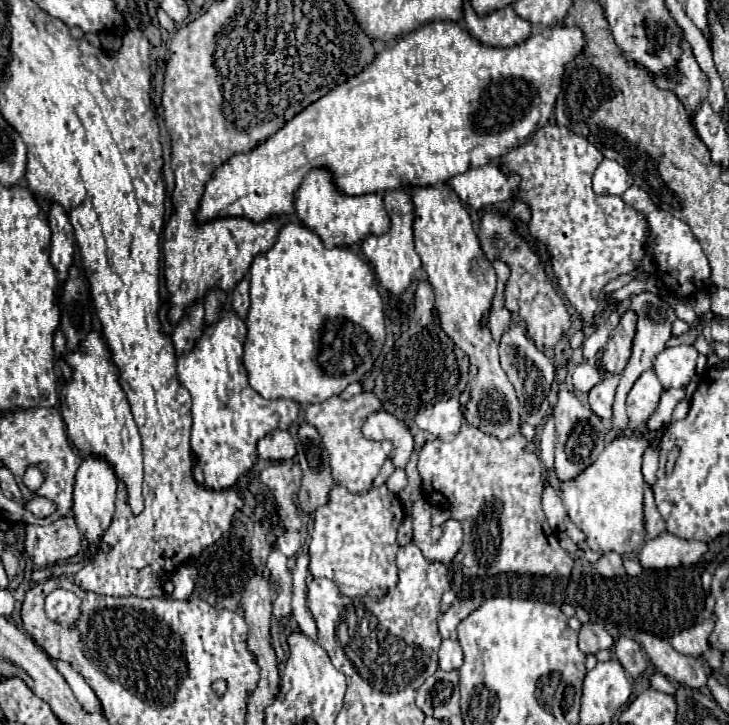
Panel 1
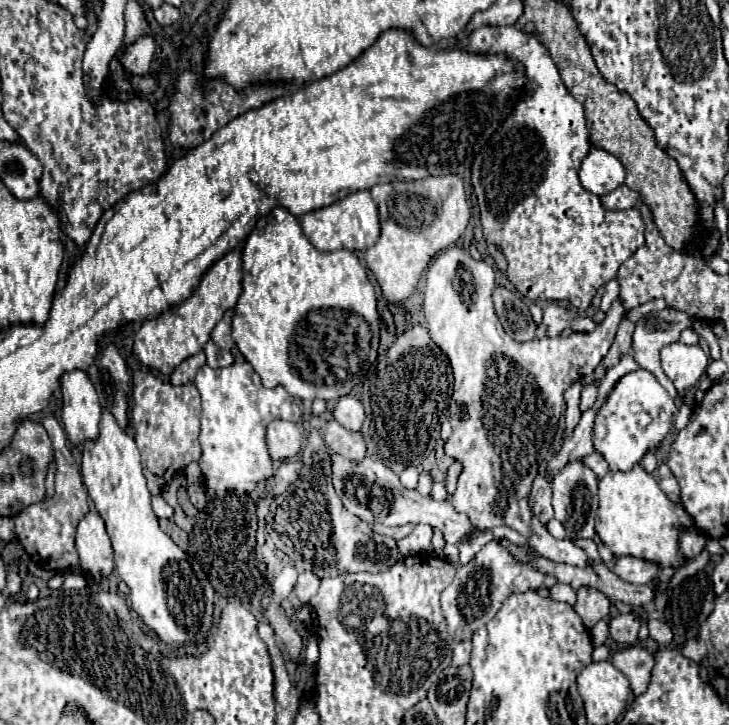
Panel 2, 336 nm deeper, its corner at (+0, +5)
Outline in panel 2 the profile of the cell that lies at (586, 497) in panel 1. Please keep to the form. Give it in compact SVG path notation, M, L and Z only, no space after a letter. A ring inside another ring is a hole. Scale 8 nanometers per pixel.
M635 464L627 472L607 472L599 480L599 510L595 532L615 556L635 556L657 562L659 566L681 566L677 536L683 528L693 526L691 516L659 488L653 474Z

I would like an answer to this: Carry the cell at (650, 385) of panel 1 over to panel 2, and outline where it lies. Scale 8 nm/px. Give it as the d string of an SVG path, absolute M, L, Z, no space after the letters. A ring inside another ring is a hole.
M643 368L635 370L623 376L619 384L615 384L605 406L599 410L595 420L595 436L593 436L595 450L599 450L605 456L613 472L617 470L627 472L631 470L633 464L637 464L643 458L643 454L649 448L657 448L661 440L669 434L675 410L677 406L673 398L657 382L657 378Z

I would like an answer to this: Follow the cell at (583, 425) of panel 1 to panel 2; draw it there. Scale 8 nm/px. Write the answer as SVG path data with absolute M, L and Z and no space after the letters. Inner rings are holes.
M581 460L567 462L559 474L551 478L553 488L553 510L555 518L565 526L567 538L593 538L595 536L595 512L597 512L597 476Z

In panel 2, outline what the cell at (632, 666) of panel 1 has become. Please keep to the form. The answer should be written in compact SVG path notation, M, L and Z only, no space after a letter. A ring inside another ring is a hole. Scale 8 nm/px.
M619 614L609 622L609 634L619 644L633 646L637 642L637 632L639 632L639 618L633 614Z

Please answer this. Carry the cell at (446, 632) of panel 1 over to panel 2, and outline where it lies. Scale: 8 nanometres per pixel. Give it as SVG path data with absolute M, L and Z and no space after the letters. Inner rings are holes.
M493 540L493 542L485 544L469 564L457 568L457 574L455 574L451 586L441 594L441 610L447 620L449 636L455 642L471 640L473 632L495 616L495 612L501 608L503 600L511 592L553 588L555 584L557 584L555 576L545 574L525 562L515 560L513 554L501 542Z

